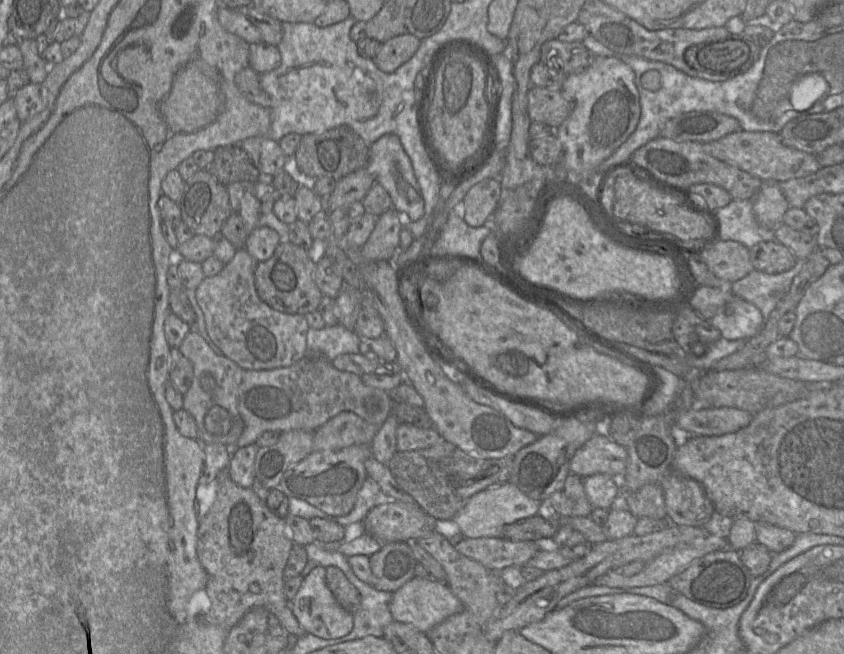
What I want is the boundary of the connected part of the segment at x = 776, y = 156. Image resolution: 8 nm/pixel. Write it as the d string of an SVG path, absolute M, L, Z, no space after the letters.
M738 130L726 136L703 143L704 151L713 157L740 168L762 181L787 181L817 172L821 167L816 155L784 145L779 133Z

